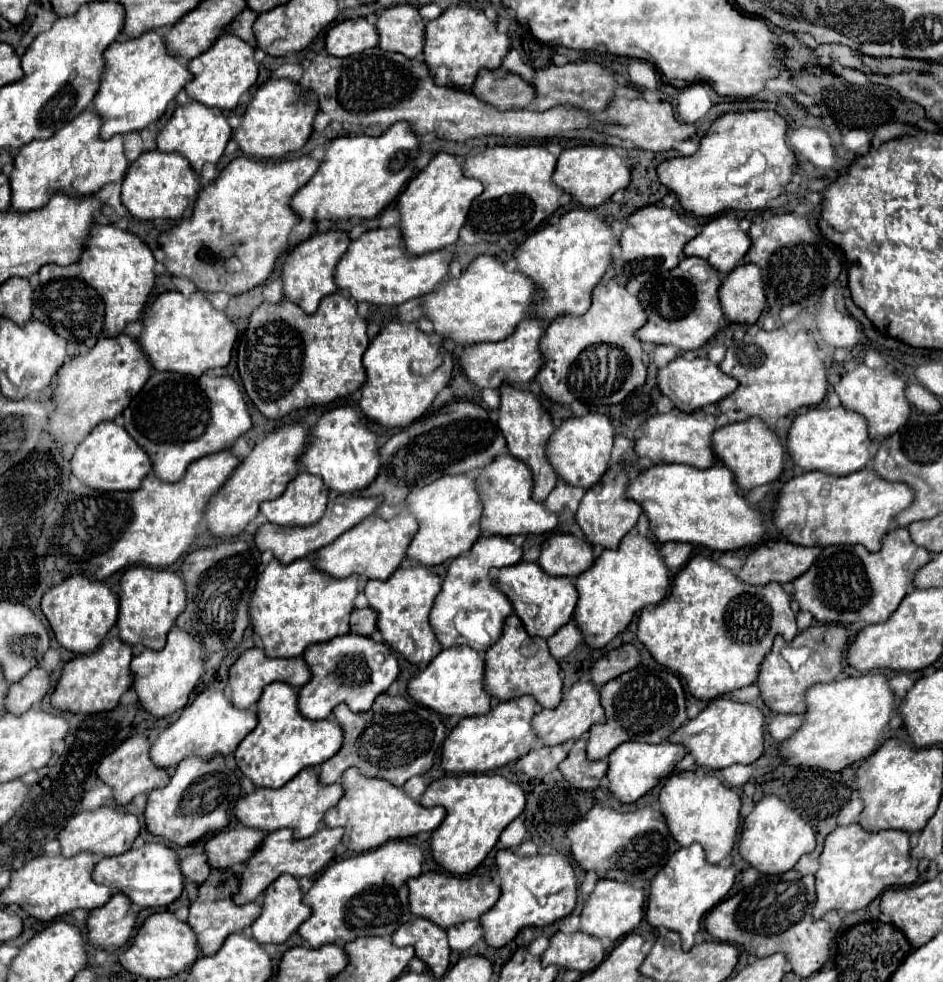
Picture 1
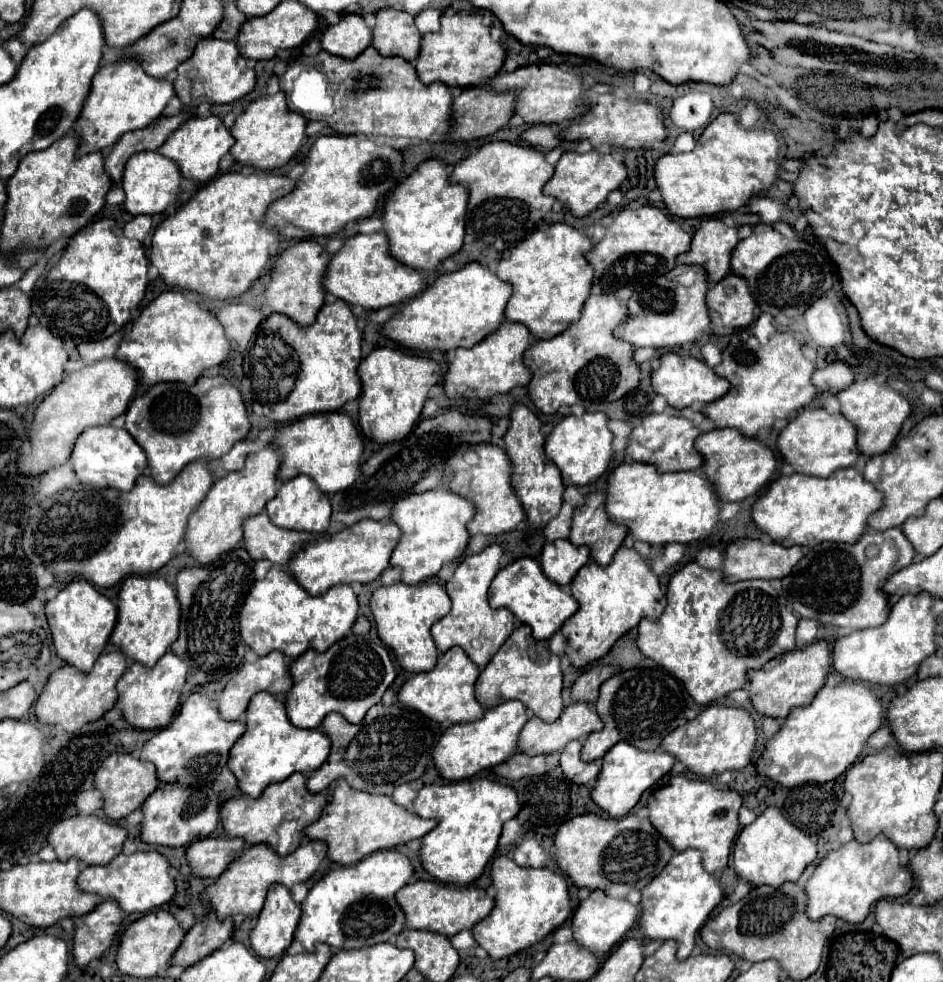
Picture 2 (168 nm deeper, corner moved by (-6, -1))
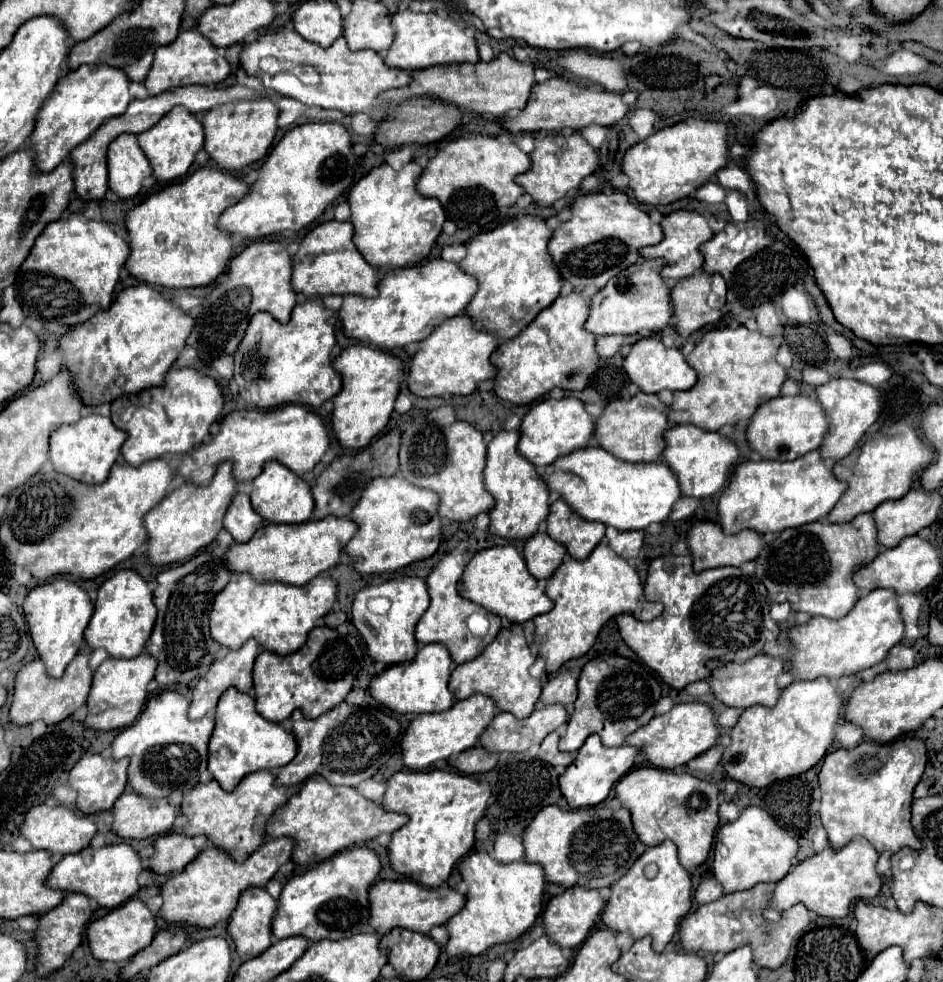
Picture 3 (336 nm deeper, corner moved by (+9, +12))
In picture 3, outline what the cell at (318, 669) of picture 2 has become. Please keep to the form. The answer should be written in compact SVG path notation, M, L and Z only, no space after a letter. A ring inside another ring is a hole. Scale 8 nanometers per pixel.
M326 625L316 627L302 649L290 655L278 655L262 651L254 665L254 689L258 713L274 723L282 723L292 711L302 709L304 717L316 719L338 703L342 703L354 687L354 681L362 669L366 649L354 635L340 635L336 629Z

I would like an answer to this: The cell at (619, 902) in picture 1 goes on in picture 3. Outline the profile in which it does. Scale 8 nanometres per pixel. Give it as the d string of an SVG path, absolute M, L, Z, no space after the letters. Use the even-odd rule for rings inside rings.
M582 885L568 887L562 895L552 897L546 905L546 911L542 915L546 935L552 937L552 941L556 941L560 947L576 949L586 941L586 937L590 935L590 931L596 925L598 917L602 915L604 907L606 907L606 899L602 899L596 889L586 889Z

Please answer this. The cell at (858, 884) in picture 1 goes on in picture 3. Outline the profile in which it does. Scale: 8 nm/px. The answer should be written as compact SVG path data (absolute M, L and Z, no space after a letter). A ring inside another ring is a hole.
M856 837L840 849L826 847L824 851L792 867L792 871L776 883L772 893L772 907L768 913L764 913L764 917L768 917L768 921L780 921L780 913L796 903L804 903L810 911L824 917L846 917L852 903L858 899L872 899L880 893L882 877L876 871L876 861L878 851L866 837Z

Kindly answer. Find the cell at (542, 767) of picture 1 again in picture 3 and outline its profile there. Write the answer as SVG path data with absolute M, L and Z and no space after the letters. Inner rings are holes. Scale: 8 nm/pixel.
M472 747L464 753L460 753L458 757L452 757L448 759L448 763L460 771L460 773L468 773L468 775L478 775L478 773L486 773L490 769L496 767L498 763L498 753L492 753L492 751L486 751L484 747Z

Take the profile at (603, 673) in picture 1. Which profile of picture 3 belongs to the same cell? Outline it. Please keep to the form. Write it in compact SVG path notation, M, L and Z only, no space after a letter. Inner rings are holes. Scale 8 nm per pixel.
M560 671L556 677L552 677L540 695L540 701L546 703L562 703L562 705L572 705L578 697L578 687L576 687L576 677L572 671Z

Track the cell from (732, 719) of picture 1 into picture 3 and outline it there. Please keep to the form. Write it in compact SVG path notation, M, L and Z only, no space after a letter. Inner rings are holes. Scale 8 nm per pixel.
M688 701L674 705L668 713L658 715L648 725L636 729L636 733L632 733L632 737L628 737L626 743L642 749L652 765L676 769L692 761L694 757L702 755L710 747L714 747L716 741L718 741L718 727L714 719L714 709L700 701Z

